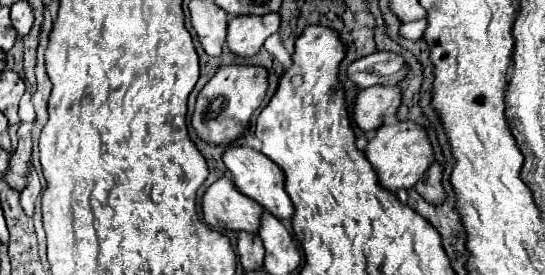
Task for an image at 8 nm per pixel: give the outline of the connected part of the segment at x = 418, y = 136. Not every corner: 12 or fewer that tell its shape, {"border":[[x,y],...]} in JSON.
{"border":[[381,125],[365,147],[379,185],[411,189],[431,165],[423,127]]}

